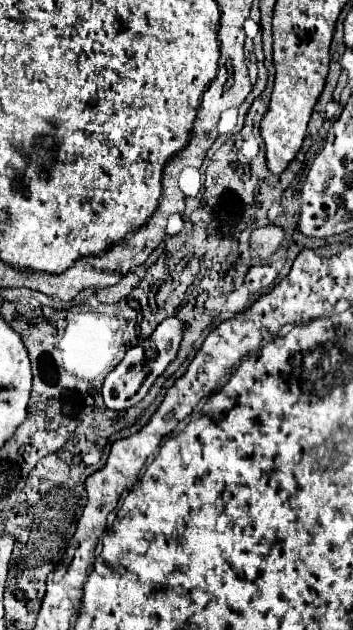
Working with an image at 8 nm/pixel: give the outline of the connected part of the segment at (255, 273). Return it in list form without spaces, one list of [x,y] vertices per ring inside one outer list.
[[[253,266],[247,272],[245,286],[249,288],[249,292],[259,292],[261,288],[267,288],[275,280],[275,276],[277,276],[277,270],[275,268],[269,268],[269,266]]]

